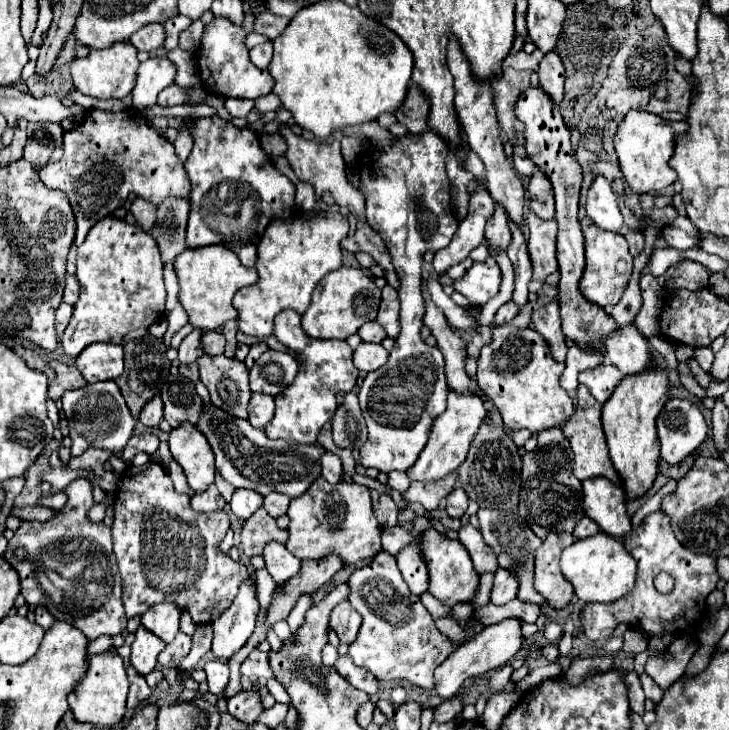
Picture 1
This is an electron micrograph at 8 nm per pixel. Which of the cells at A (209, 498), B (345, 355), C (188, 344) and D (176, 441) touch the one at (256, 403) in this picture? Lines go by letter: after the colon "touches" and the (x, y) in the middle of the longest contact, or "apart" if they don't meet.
A: apart
B: touches (273, 412)
C: apart
D: apart

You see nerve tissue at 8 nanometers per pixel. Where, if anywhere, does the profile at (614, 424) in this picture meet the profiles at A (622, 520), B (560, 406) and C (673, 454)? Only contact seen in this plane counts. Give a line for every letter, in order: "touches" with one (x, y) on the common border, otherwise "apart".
A: touches (624, 493)
B: apart
C: touches (656, 428)

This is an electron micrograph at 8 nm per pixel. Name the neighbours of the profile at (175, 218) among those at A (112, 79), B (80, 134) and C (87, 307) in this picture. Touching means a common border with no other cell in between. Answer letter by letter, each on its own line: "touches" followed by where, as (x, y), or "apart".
A: apart
B: touches (173, 197)
C: touches (157, 247)

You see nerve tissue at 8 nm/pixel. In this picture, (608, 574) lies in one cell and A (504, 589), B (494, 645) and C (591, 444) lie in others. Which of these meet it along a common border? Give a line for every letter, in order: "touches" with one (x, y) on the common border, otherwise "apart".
A: apart
B: apart
C: apart

